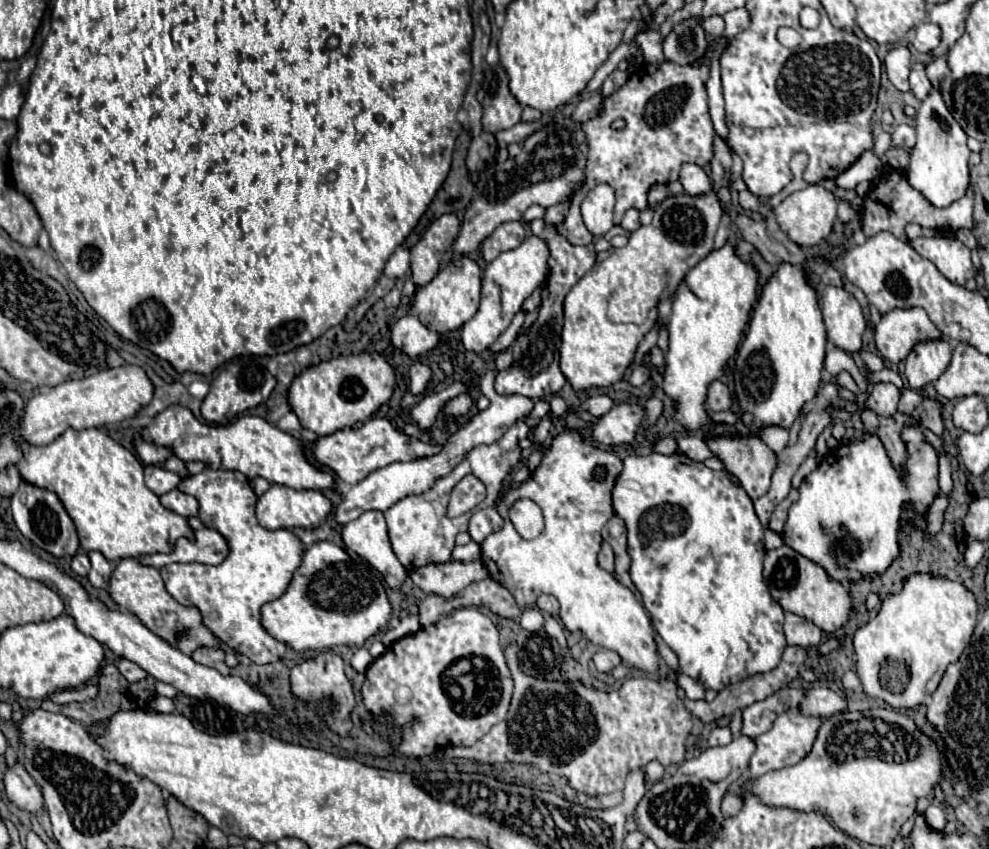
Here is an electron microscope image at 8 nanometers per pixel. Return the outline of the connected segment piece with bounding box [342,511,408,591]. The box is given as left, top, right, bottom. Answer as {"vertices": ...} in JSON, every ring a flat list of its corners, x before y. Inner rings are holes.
{"vertices":[[366,511,362,513,362,517,346,523,342,527,342,539,348,549,356,551,362,559,366,559,374,569,382,573,390,589,402,589,408,577,408,569,398,561,390,547,382,511]]}

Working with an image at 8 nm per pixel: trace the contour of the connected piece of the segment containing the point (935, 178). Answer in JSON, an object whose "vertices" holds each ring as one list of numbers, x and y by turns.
{"vertices":[[932,87,928,97,920,103,916,113,916,147,910,155,908,181,914,189,918,189,934,207,948,207,952,201,966,193,968,185,968,157,970,149,966,145,966,133,946,109,940,87]]}

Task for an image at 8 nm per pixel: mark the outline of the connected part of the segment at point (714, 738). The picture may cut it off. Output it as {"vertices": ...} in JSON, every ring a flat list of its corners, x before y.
{"vertices":[[714,727,710,731,710,737,708,737,708,745,710,747,716,747,716,745,728,745,732,741,732,733,728,727]]}

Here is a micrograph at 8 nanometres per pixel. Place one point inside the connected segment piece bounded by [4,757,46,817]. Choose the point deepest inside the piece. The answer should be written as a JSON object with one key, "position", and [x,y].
{"position":[22,790]}

